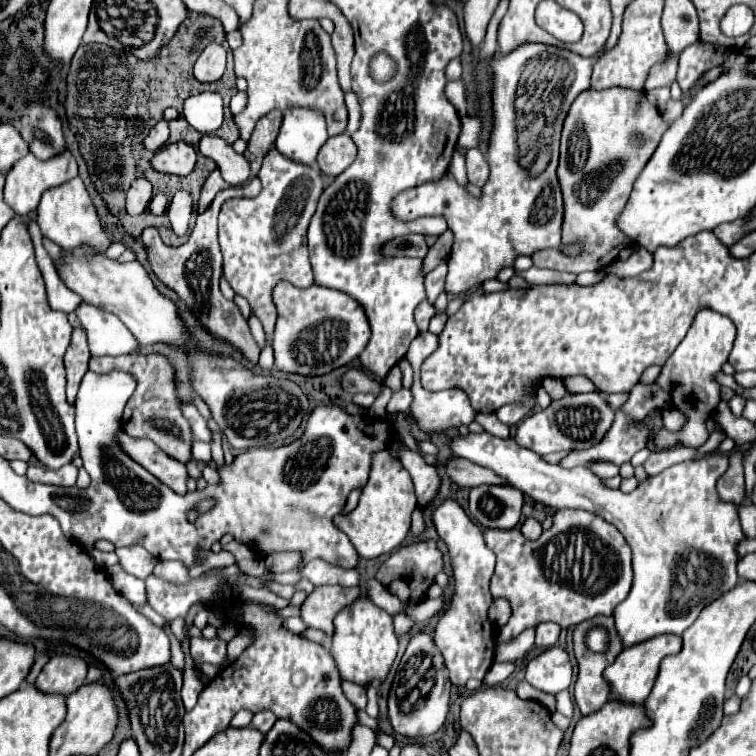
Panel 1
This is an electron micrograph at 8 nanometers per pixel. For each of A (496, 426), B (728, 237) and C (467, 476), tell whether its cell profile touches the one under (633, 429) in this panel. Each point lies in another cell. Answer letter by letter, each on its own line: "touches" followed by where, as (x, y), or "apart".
A: apart
B: apart
C: apart

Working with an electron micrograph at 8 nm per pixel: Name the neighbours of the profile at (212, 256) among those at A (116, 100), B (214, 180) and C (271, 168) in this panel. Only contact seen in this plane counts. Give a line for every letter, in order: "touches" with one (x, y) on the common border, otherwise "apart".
A: touches (143, 229)
B: touches (214, 197)
C: touches (219, 214)

